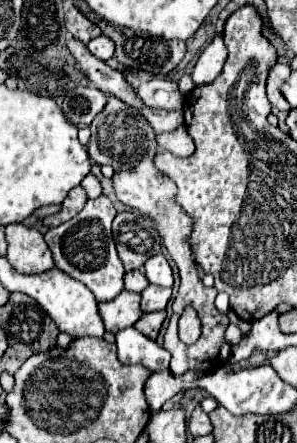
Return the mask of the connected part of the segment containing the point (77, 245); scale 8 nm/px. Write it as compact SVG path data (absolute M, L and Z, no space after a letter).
M101 195L97 199L87 201L87 205L83 207L83 211L79 215L75 215L71 221L59 225L59 227L51 227L45 233L45 241L53 253L55 265L65 271L67 275L71 275L73 279L85 283L95 299L99 303L103 301L113 301L125 287L123 287L123 263L117 257L115 251L115 241L111 235L111 223L115 217L115 207L109 201L109 197Z

